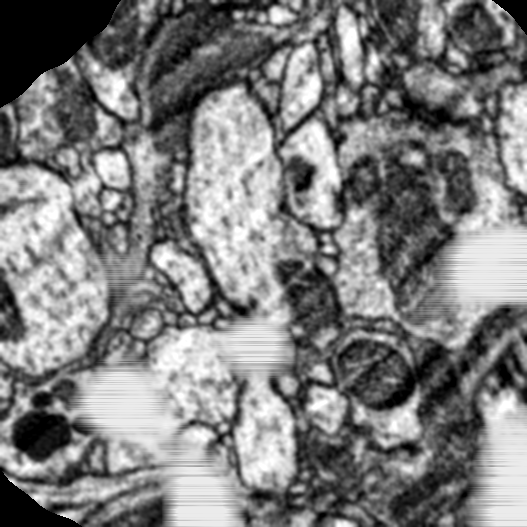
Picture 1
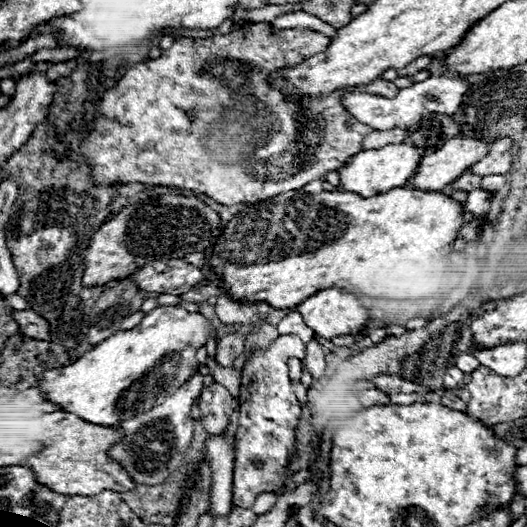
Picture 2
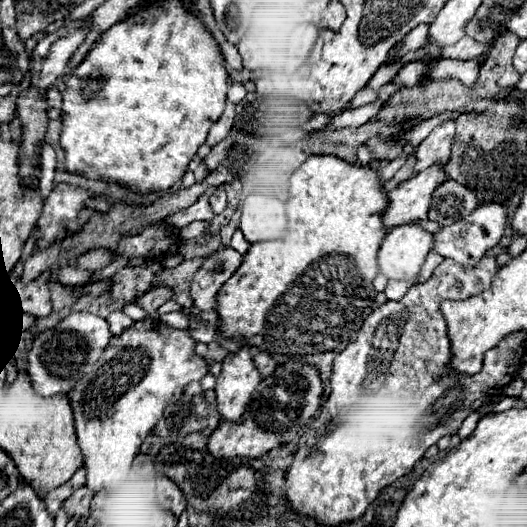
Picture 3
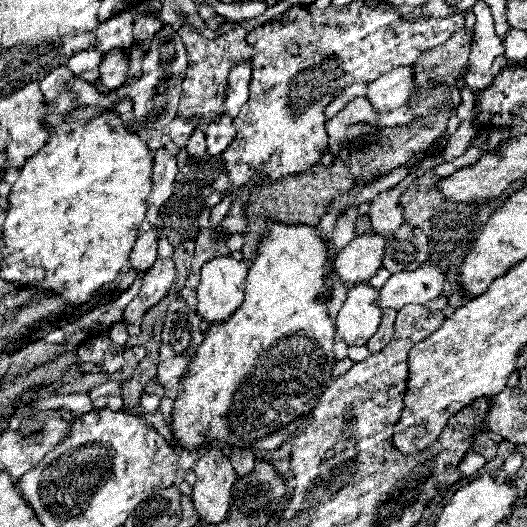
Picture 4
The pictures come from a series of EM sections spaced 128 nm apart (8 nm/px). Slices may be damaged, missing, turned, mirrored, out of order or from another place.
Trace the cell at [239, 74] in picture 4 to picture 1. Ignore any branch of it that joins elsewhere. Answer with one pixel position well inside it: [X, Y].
[111, 165]

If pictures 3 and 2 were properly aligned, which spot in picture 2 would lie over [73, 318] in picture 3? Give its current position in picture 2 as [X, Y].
[182, 459]

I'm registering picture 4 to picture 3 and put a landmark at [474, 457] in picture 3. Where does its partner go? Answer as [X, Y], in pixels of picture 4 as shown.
[473, 508]

